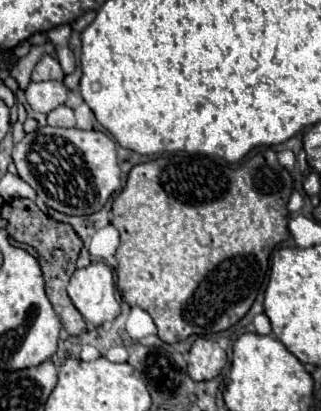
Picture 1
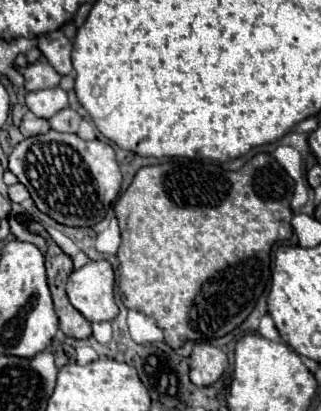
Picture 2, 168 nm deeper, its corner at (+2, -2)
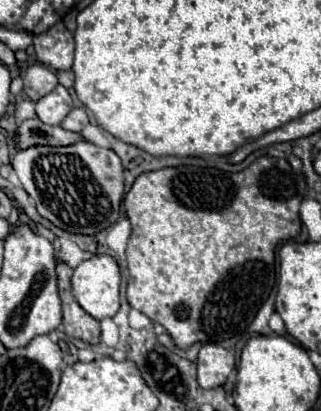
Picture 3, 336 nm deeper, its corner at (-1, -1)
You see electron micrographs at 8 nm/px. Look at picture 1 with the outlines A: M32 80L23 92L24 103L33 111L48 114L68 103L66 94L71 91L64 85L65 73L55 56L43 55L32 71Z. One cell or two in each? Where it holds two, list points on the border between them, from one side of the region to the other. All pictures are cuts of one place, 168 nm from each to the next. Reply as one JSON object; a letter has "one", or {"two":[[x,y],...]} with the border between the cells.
{"A":{"two":[[62,81],[49,79],[31,82]]}}

